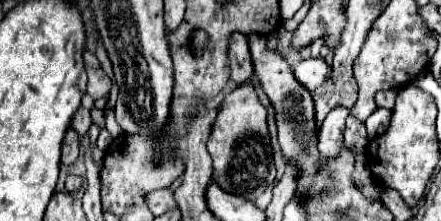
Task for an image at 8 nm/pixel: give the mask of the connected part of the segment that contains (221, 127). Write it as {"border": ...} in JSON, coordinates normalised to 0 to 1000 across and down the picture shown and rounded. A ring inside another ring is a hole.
{"border":[[[556,371],[519,416],[492,489],[492,543],[469,633],[469,679],[483,715],[483,824],[506,860],[542,878],[560,905],[583,905],[624,814],[619,679],[605,579],[605,489],[587,462],[574,371]]]}

